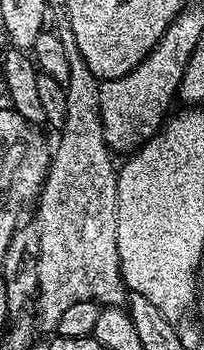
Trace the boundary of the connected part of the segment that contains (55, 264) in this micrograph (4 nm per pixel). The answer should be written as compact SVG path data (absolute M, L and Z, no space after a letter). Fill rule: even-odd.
M61 16L55 26L55 33L59 36L59 40L63 40L63 49L67 52L67 64L71 64L71 76L65 81L65 91L67 92L67 116L65 123L59 127L61 134L57 138L57 146L52 147L51 157L49 160L49 171L45 177L45 184L41 188L39 201L36 203L37 219L35 225L39 232L39 264L37 265L37 293L35 295L35 306L37 304L36 321L49 332L56 331L59 324L59 316L63 316L63 311L71 304L79 304L80 302L96 302L98 306L120 306L124 307L127 302L127 291L125 281L121 275L121 261L119 260L119 208L117 207L117 172L118 167L113 166L114 155L111 153L108 144L105 143L103 136L103 124L101 123L101 113L99 112L99 88L101 82L91 72L91 68L87 68L87 60L83 60L83 56L79 52L79 44L75 44L75 32L71 32L71 24L68 17Z

